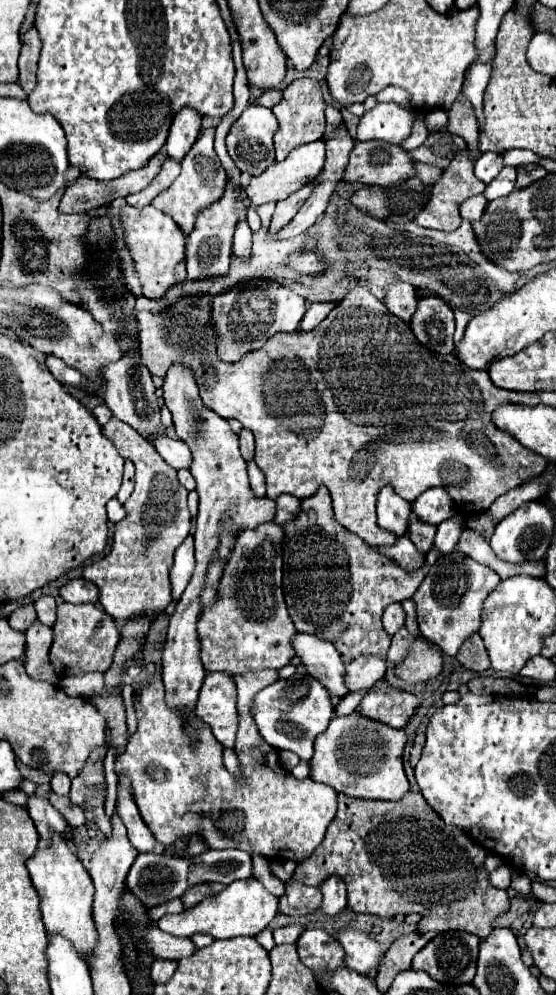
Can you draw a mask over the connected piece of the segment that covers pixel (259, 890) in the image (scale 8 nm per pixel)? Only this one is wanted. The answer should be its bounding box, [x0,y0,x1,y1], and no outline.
[158,878,278,940]

